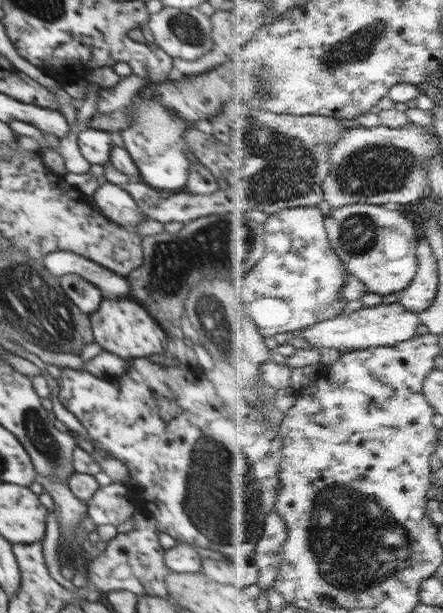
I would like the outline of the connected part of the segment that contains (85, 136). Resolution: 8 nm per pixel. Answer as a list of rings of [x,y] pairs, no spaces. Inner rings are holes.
[[[89,127],[78,133],[79,149],[90,164],[104,165],[109,161],[112,146],[109,131]]]

